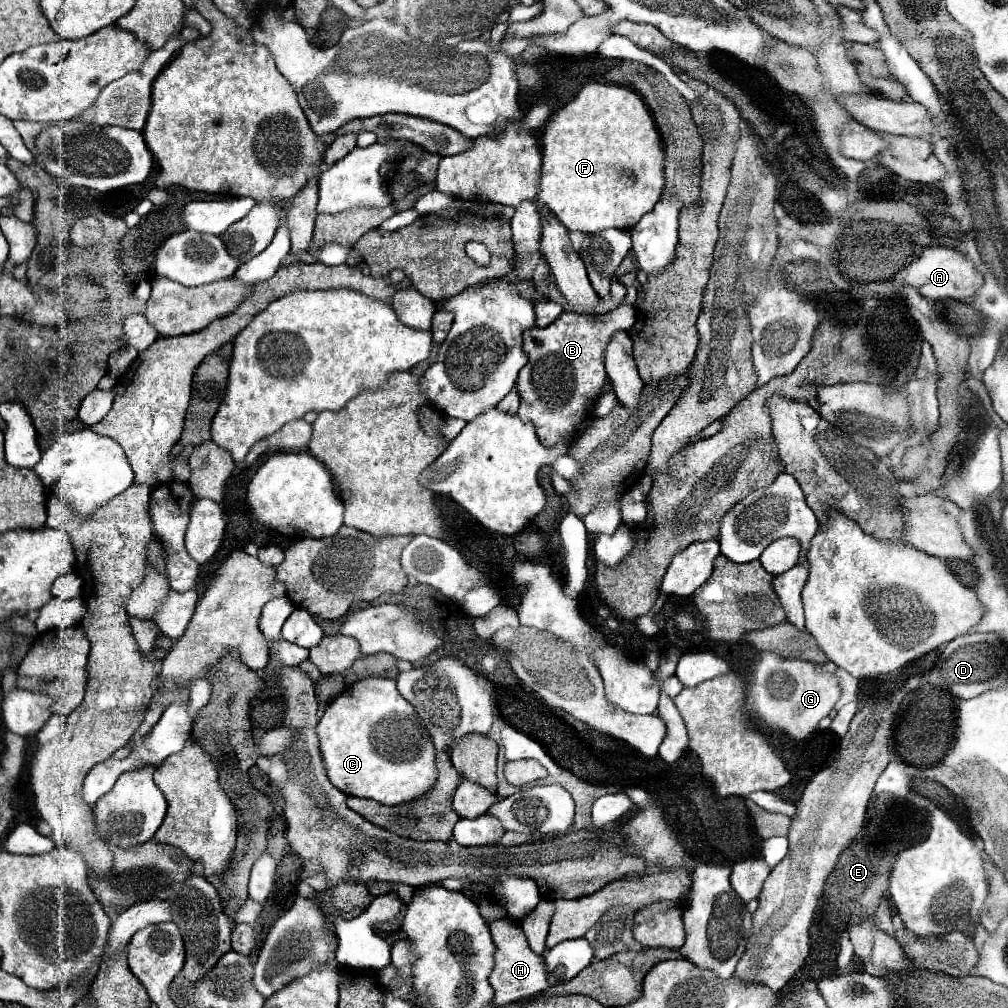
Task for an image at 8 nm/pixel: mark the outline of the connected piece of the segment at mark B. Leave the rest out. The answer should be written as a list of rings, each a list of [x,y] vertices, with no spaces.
[[[618,305],[606,313],[606,319],[590,319],[590,315],[562,313],[546,329],[534,327],[524,335],[524,351],[530,363],[520,371],[516,389],[522,395],[522,407],[518,415],[530,419],[538,431],[542,445],[552,447],[562,437],[572,441],[582,435],[586,423],[594,419],[594,405],[602,395],[602,383],[608,375],[604,369],[604,349],[610,335],[618,329],[630,329],[636,321],[636,309],[632,305]]]

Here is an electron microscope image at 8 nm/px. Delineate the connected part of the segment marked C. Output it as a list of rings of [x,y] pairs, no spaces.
[[[368,677],[348,687],[328,705],[318,723],[318,737],[326,775],[346,795],[398,805],[424,795],[434,785],[436,749],[430,733],[398,693],[394,679]]]

